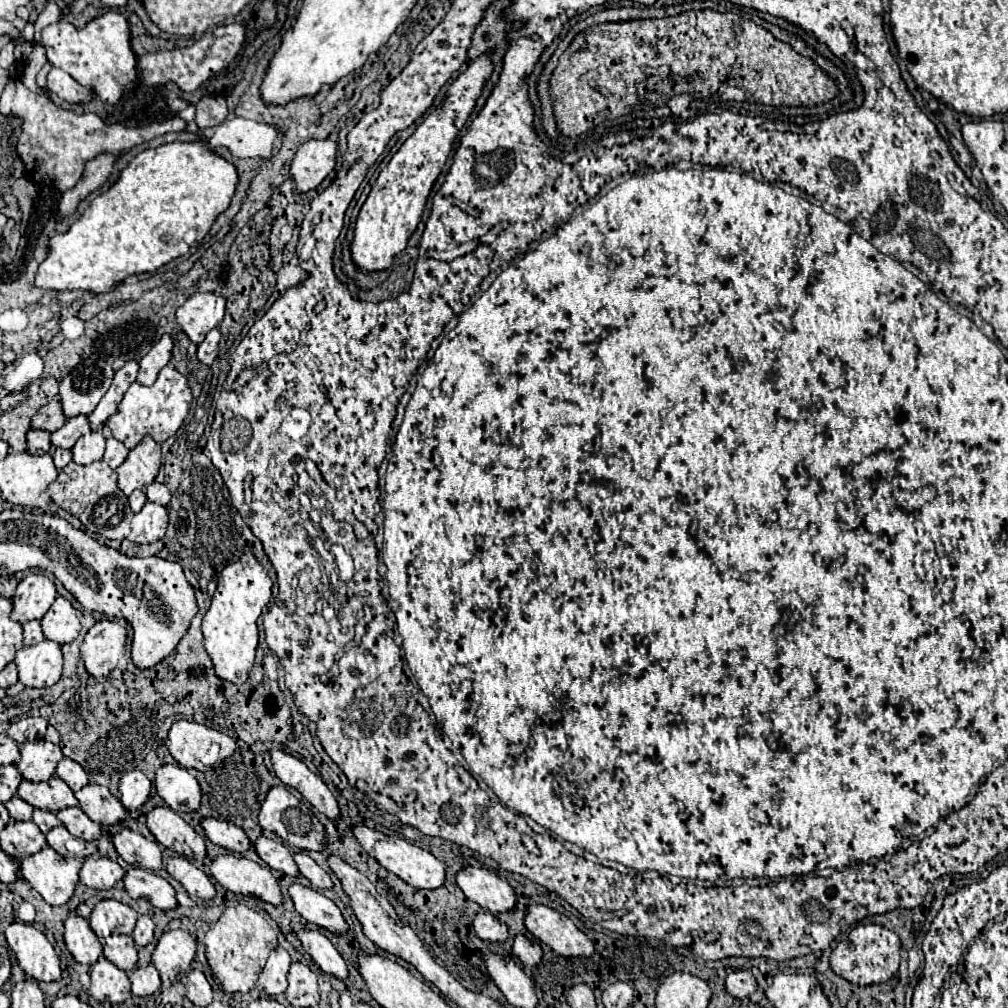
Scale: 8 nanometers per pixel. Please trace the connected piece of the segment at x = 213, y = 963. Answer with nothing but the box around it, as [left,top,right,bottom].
[204,904,278,992]

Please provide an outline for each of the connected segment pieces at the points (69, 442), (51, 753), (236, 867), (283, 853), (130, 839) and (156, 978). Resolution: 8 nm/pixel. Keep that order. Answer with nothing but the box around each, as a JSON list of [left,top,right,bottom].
[[52,416,90,448],[16,740,64,782],[210,854,282,906],[254,836,300,876],[112,828,162,870],[128,964,160,996]]

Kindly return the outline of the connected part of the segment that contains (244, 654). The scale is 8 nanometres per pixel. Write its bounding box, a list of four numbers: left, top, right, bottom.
[202,554,272,684]

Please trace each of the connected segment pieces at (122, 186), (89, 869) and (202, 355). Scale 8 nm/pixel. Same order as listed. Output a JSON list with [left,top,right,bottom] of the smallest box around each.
[[36,142,236,294],[80,856,124,890],[196,328,220,364]]

